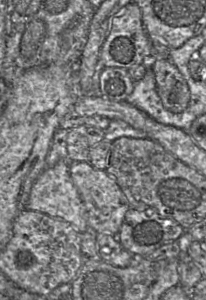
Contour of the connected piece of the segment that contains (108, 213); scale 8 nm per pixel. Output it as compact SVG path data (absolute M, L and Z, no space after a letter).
M69 162L69 173L85 207L88 230L116 236L130 205L114 178L89 162Z

